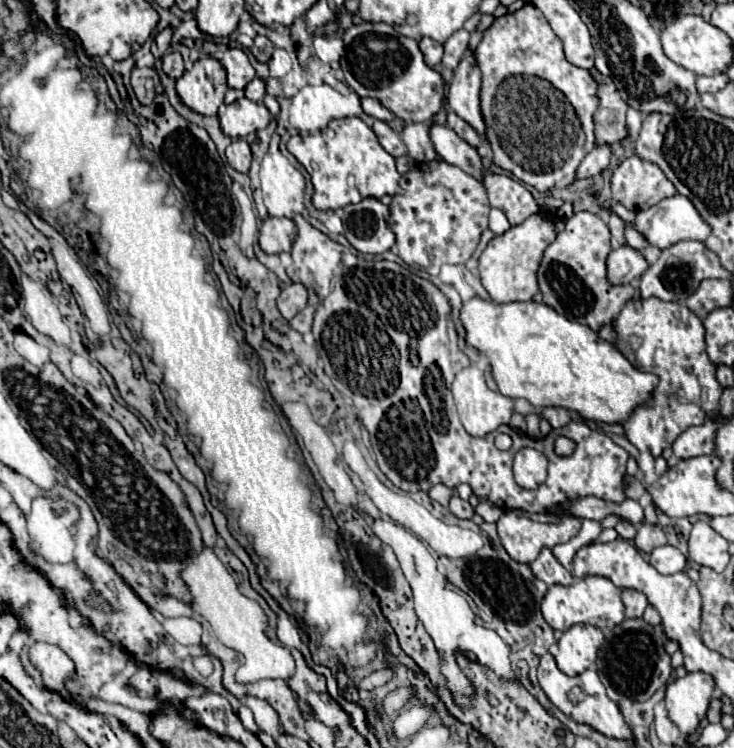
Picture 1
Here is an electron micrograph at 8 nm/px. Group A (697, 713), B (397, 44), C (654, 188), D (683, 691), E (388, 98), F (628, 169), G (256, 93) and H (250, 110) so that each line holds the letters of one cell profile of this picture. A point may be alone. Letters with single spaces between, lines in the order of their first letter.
A D
B E
C F
G
H

